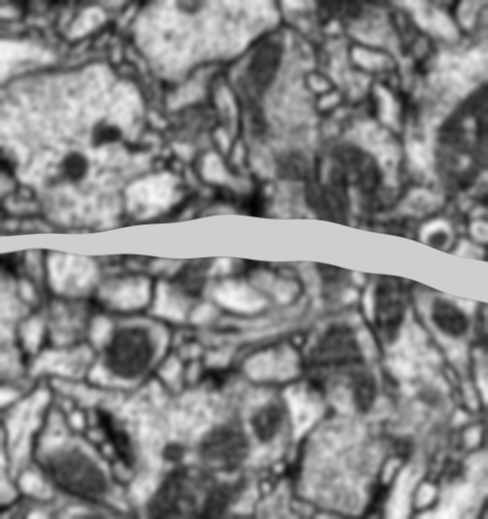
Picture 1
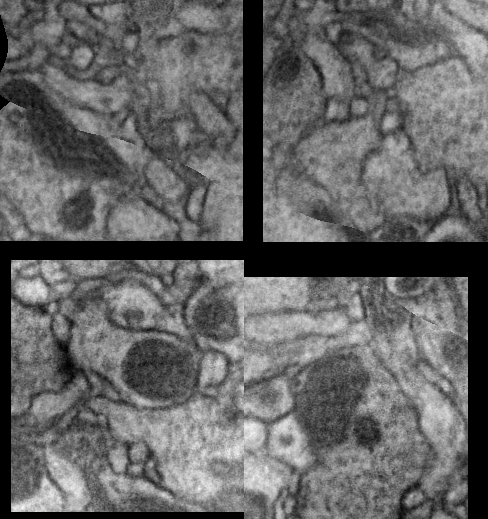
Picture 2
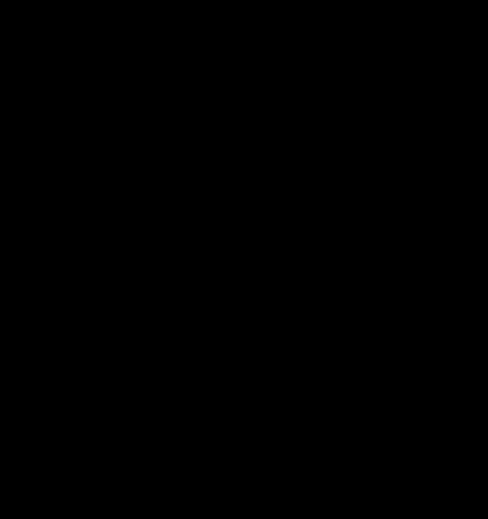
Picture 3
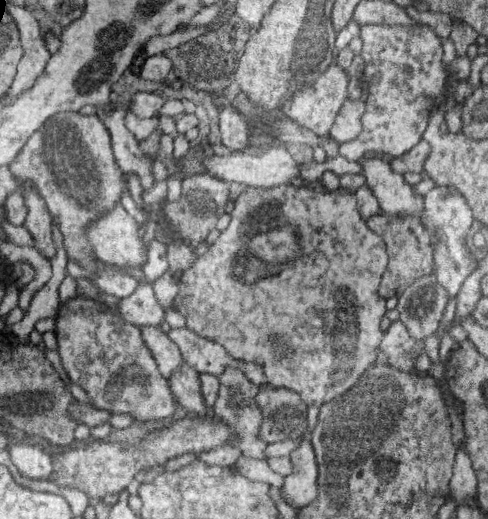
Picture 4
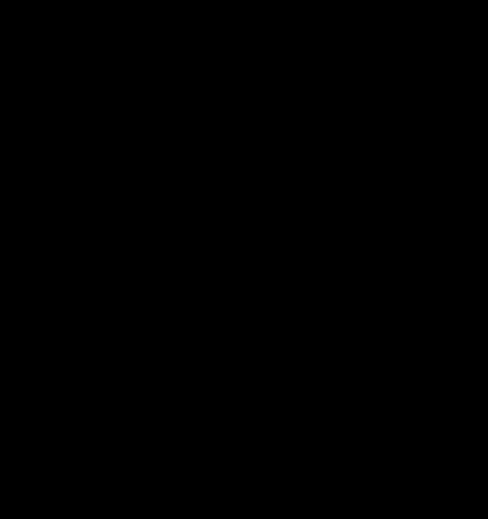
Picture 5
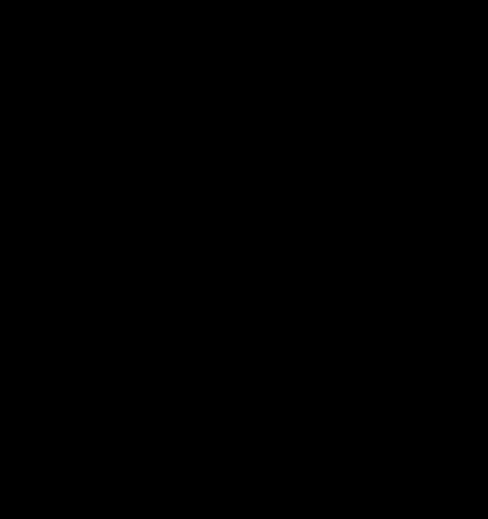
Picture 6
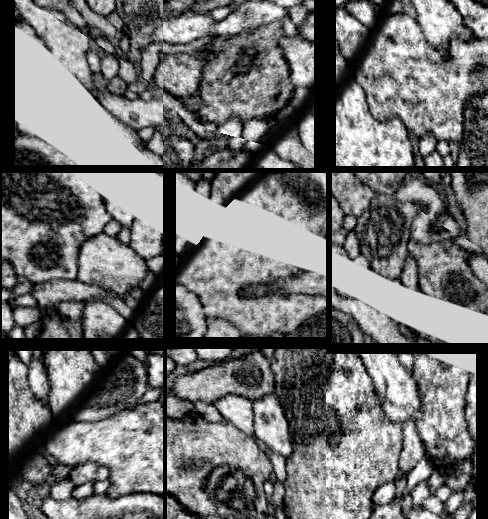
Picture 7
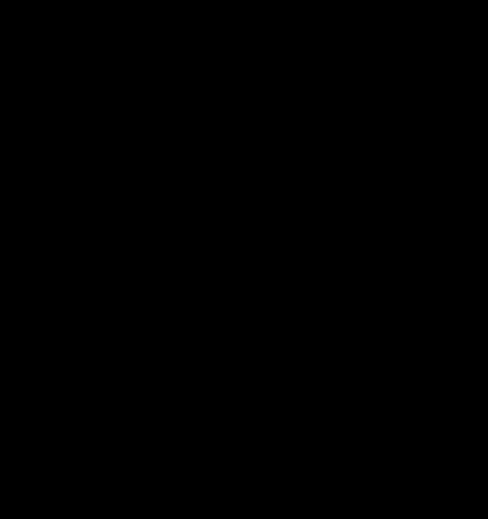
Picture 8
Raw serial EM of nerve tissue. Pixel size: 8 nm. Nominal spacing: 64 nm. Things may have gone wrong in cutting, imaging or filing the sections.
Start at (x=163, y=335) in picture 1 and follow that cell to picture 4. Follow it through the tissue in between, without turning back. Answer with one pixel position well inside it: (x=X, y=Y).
(x=102, y=354)

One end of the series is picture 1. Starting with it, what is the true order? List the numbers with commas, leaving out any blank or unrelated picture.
1, 2, 7, 4

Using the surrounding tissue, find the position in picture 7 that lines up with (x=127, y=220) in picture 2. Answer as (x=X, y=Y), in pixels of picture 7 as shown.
(x=100, y=259)

